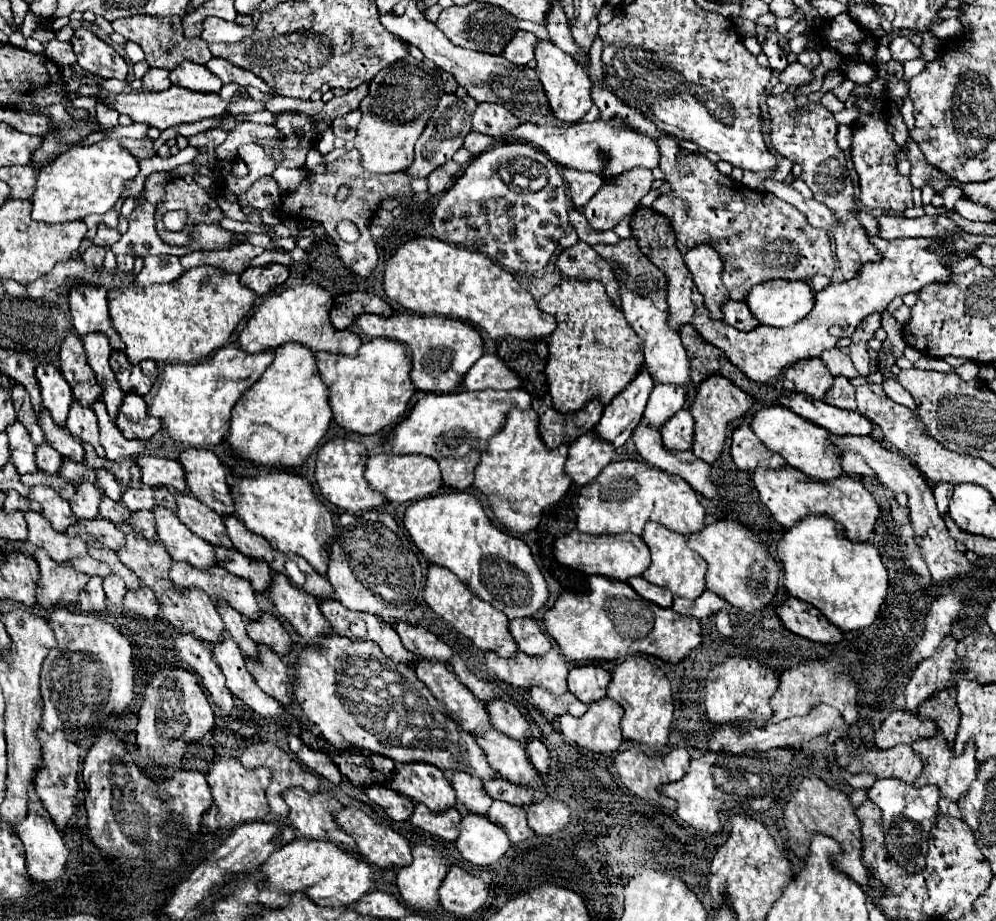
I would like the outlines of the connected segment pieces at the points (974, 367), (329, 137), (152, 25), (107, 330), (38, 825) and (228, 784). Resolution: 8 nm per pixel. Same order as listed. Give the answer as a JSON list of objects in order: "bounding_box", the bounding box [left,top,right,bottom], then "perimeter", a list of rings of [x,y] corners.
[{"bounding_box":[956,361,978,381],"perimeter":[[[966,361],[964,365],[956,367],[956,373],[958,373],[962,379],[970,381],[970,379],[978,377],[978,363],[974,363],[974,361]]]},{"bounding_box":[318,127,334,155],"perimeter":[[[328,127],[328,131],[322,135],[322,139],[320,139],[320,143],[318,143],[318,151],[322,153],[322,155],[326,155],[326,153],[330,153],[334,149],[334,133],[332,133],[331,127]]]},{"bounding_box":[112,15,212,71],"perimeter":[[[136,15],[136,17],[124,17],[118,21],[112,21],[112,27],[116,33],[120,33],[122,37],[126,37],[128,41],[138,43],[144,53],[146,53],[146,61],[150,67],[162,67],[172,71],[176,65],[180,65],[182,61],[194,61],[200,65],[206,65],[208,59],[212,57],[208,51],[208,43],[204,39],[186,39],[182,35],[182,23],[180,19],[158,19],[158,17],[144,17],[144,15]]]},{"bounding_box":[70,287,126,351],"perimeter":[[[74,287],[70,291],[70,311],[74,327],[80,335],[102,333],[110,339],[110,347],[114,351],[126,349],[110,321],[108,295],[102,291],[102,287]]]},{"bounding_box":[18,787,68,883],"perimeter":[[[30,787],[30,811],[26,821],[22,823],[22,827],[18,827],[18,837],[24,843],[26,849],[26,869],[32,881],[36,883],[54,883],[58,881],[64,871],[66,871],[66,861],[68,861],[68,849],[66,843],[60,835],[60,831],[54,827],[52,819],[46,815],[42,803],[38,803],[38,795],[34,791],[34,787]]]},{"bounding_box":[204,755,270,833],"perimeter":[[[224,755],[222,759],[210,763],[210,771],[206,775],[208,779],[208,785],[210,785],[210,791],[212,791],[212,797],[214,797],[214,815],[212,811],[204,817],[204,825],[218,833],[222,829],[236,829],[240,827],[242,823],[248,823],[248,821],[262,821],[270,807],[268,807],[268,801],[266,801],[266,789],[270,785],[270,769],[266,767],[258,767],[258,769],[246,769],[242,767],[242,763],[230,755]]]}]

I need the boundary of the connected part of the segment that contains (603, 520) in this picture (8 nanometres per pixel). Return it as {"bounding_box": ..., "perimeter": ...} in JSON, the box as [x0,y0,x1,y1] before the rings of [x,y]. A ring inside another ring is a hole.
{"bounding_box":[576,459,706,537],"perimeter":[[[636,459],[616,461],[604,467],[594,481],[580,487],[576,499],[576,527],[580,533],[590,535],[642,535],[644,525],[648,521],[656,521],[688,537],[704,527],[704,517],[706,511],[698,499],[698,493],[682,477],[670,475],[646,461]]]}

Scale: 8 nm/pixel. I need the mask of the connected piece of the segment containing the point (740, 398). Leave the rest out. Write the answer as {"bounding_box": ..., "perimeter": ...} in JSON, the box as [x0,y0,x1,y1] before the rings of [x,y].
{"bounding_box":[690,375,754,463],"perimeter":[[[712,375],[710,379],[706,379],[706,383],[696,387],[696,397],[694,403],[690,403],[690,413],[694,417],[696,429],[694,429],[694,447],[692,453],[698,459],[704,459],[706,463],[716,463],[720,459],[724,441],[726,441],[726,431],[732,423],[742,421],[748,417],[750,407],[754,405],[754,399],[748,397],[742,389],[734,387],[734,383],[726,377],[720,375]]]}

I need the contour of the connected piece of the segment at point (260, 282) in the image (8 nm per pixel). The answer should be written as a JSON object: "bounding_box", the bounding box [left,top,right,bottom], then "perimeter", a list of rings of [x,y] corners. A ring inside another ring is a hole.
{"bounding_box":[240,263,290,295],"perimeter":[[[270,263],[264,267],[248,267],[242,275],[240,281],[244,287],[252,289],[256,295],[266,295],[274,287],[282,285],[290,275],[290,269],[286,265]]]}

